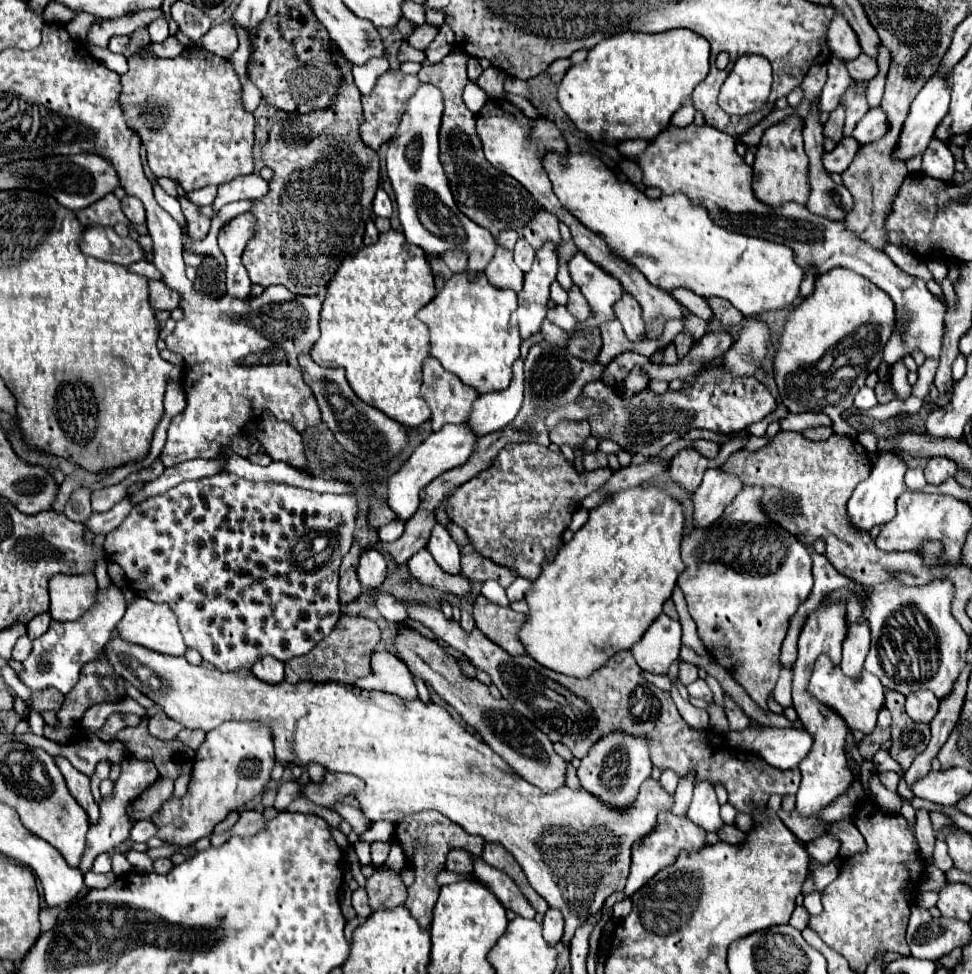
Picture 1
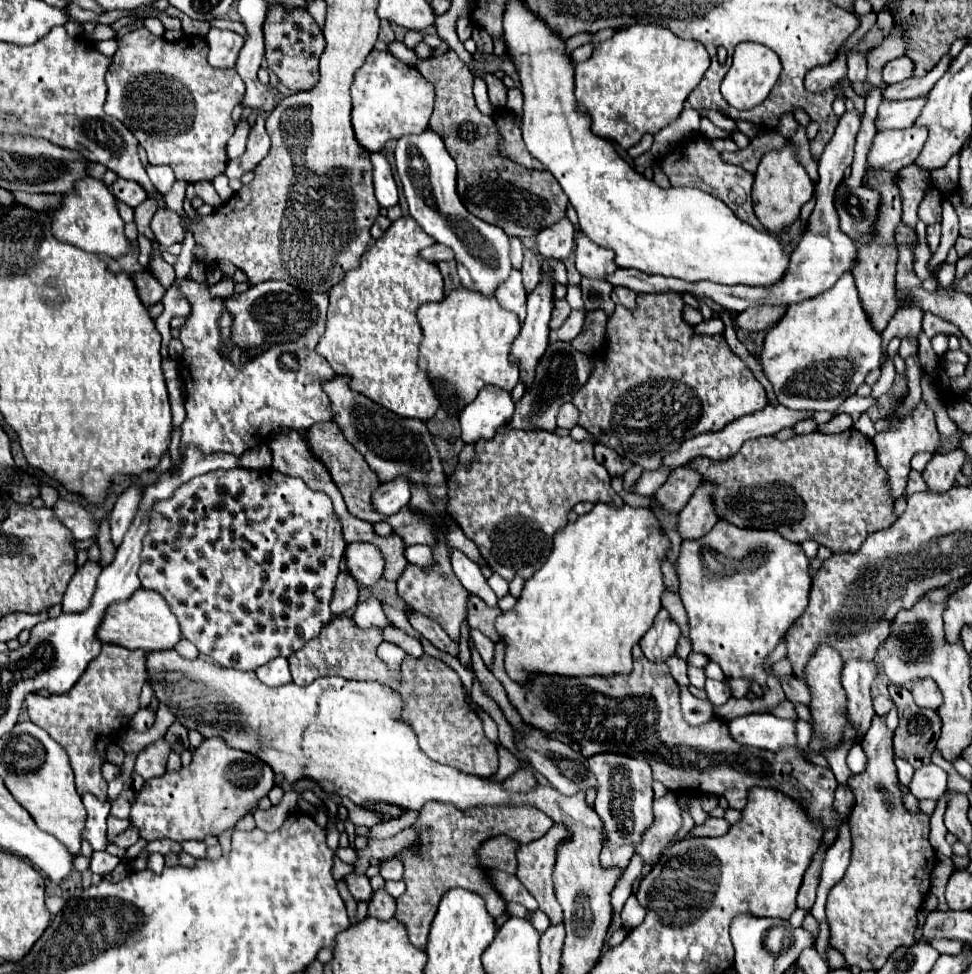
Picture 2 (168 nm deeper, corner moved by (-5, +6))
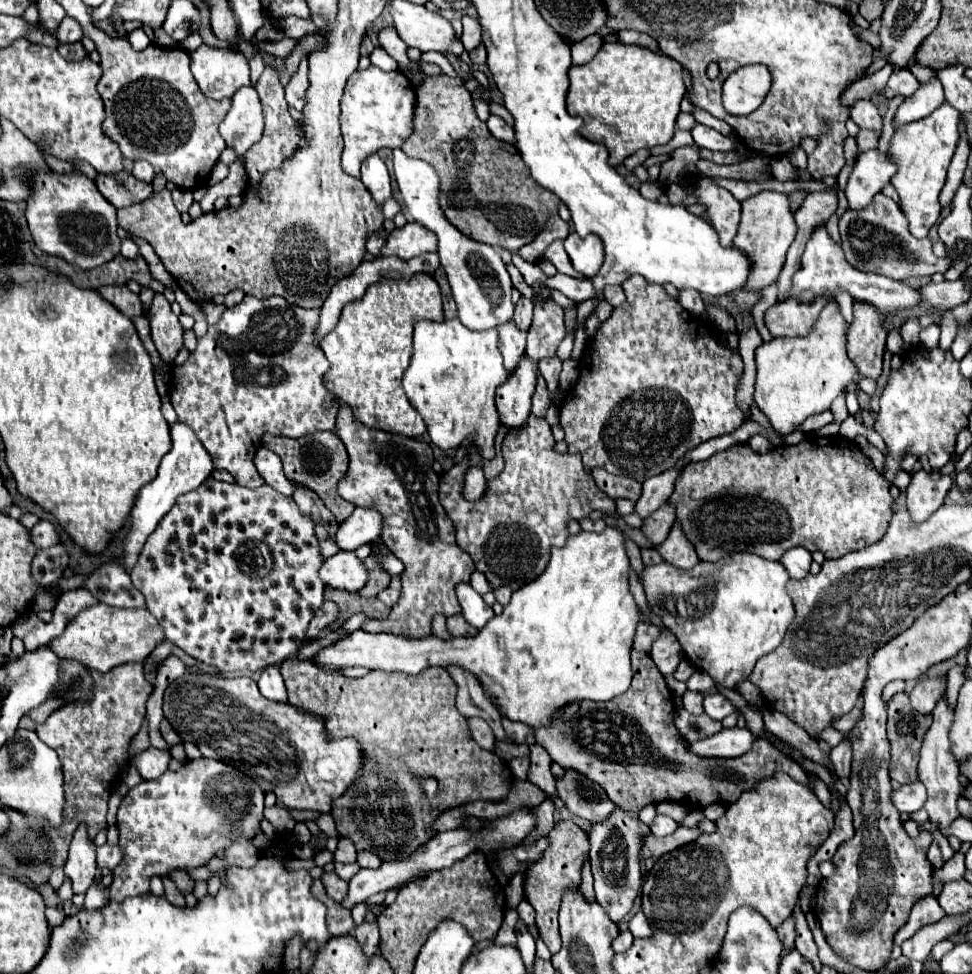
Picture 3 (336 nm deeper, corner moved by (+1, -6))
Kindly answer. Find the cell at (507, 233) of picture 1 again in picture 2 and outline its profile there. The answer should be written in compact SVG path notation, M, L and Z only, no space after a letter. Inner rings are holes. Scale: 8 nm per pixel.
M511 237L511 261L513 267L521 271L521 263L523 263L523 245L517 237Z

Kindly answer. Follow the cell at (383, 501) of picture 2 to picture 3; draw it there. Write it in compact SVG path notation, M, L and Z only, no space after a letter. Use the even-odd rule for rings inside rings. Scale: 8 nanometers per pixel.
M357 507L337 531L337 545L343 551L355 551L363 543L373 543L379 539L383 521L377 509L363 509Z

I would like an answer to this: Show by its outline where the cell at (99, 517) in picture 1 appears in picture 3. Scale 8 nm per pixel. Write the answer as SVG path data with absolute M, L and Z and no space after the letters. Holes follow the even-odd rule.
M39 521L33 529L31 529L31 539L33 543L43 549L43 547L53 547L59 543L59 535L55 531L55 527L49 521Z

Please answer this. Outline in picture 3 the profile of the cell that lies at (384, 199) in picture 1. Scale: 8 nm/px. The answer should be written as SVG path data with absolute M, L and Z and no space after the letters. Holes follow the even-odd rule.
M371 155L361 165L361 181L371 191L371 197L381 207L385 201L391 199L391 185L389 185L389 173L385 163L379 159L379 155Z

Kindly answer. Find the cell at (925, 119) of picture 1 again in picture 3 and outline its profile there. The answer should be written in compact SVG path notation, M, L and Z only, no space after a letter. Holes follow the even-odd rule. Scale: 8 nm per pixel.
M879 149L863 151L857 157L849 183L845 187L849 207L851 209L867 207L873 195L877 195L893 175L895 175L895 161L891 161L889 153L881 153Z

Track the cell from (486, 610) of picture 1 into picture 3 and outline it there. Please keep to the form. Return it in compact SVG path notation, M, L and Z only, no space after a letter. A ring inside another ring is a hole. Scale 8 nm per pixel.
M461 613L459 615L451 615L447 619L447 629L453 637L471 637L471 635L477 635L477 629L473 625L469 625Z

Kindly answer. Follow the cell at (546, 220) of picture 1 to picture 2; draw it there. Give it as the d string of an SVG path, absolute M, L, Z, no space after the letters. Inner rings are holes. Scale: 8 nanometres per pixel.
M565 217L565 221L559 221L557 225L551 225L549 229L543 229L537 235L537 247L543 257L553 259L567 259L573 253L573 233L575 227Z

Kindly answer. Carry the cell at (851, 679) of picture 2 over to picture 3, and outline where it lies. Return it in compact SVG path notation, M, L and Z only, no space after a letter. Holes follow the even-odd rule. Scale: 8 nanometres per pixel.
M843 735L843 741L831 749L829 757L835 765L835 775L837 777L849 777L851 773L851 761L853 761L853 749L851 749L851 739L849 735Z

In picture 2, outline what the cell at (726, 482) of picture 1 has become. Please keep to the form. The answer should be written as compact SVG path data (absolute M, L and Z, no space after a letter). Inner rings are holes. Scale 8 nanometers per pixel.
M703 483L701 487L697 487L689 503L679 513L677 531L681 539L699 539L707 535L717 523L717 515L713 513L711 493L713 493L713 485Z

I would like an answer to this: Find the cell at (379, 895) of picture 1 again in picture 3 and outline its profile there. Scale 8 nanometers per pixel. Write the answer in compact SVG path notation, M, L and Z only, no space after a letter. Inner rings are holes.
M365 921L363 925L359 925L359 927L355 929L355 937L357 937L357 941L359 941L361 947L363 947L363 951L365 951L369 957L375 955L375 951L379 951L379 927L377 927L377 923Z

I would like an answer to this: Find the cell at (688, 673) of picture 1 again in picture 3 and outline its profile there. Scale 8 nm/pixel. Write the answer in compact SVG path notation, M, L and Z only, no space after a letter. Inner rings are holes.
M685 691L683 695L683 707L689 711L689 713L703 713L703 695L699 691Z

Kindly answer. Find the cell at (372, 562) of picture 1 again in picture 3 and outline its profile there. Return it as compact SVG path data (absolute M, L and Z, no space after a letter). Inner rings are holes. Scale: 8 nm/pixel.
M343 551L343 553L337 553L337 555L329 557L323 563L323 567L319 571L319 577L323 579L325 585L357 593L367 583L369 573L367 573L365 563L353 551L351 553Z

